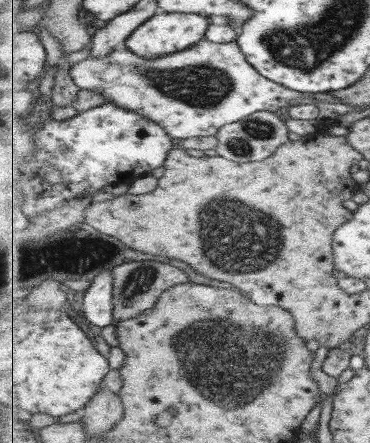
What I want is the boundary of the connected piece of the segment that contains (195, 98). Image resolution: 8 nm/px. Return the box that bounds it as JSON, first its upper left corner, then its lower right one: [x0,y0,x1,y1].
[69,40,317,140]

